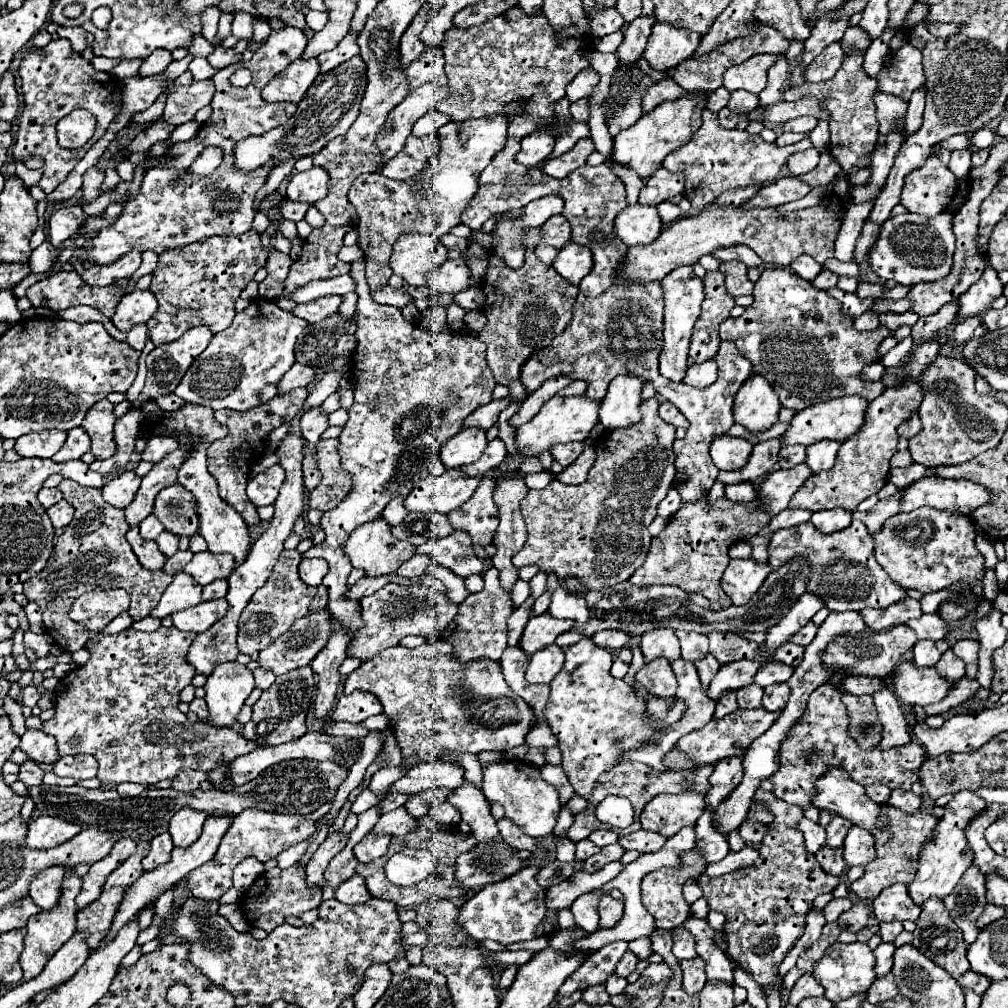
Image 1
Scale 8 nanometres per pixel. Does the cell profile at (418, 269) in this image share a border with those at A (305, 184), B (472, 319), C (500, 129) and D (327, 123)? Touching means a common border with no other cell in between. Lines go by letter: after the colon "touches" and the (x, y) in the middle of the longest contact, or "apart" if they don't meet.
A: apart
B: apart
C: touches (407, 233)
D: apart

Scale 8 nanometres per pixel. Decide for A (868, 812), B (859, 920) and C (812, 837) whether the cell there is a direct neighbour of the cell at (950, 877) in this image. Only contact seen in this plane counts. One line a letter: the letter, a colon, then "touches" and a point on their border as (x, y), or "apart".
A: apart
B: apart
C: apart

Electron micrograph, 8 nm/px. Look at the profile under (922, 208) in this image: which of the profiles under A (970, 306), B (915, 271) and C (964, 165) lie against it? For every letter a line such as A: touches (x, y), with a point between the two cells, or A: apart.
A: apart
B: touches (926, 215)
C: touches (951, 172)

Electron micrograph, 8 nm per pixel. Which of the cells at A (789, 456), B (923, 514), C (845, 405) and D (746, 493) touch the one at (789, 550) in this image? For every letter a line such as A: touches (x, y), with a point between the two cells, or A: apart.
A: apart
B: touches (883, 567)
C: apart
D: apart

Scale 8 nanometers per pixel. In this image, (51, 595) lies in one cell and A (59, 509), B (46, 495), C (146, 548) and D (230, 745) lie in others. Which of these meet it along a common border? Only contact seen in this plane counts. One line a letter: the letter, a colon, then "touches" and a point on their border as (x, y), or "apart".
A: touches (73, 512)
B: touches (60, 491)
C: touches (136, 555)
D: touches (90, 591)

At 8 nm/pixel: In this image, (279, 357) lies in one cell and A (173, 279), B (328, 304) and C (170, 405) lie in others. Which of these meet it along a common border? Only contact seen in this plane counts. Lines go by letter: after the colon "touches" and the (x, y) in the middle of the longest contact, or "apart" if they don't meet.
A: touches (226, 327)
B: touches (299, 317)
C: touches (180, 397)

